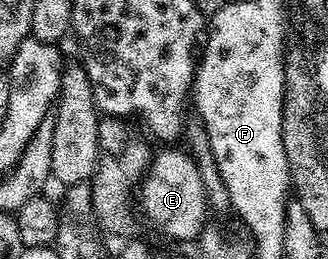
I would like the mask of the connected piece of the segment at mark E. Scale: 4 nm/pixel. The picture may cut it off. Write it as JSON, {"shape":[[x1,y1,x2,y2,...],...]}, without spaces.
{"shape":[[167,146,152,157,137,191,137,202,142,215,144,212,146,218,161,233,173,240,194,241,206,225,209,207,195,159,188,151,181,151,179,148]]}

